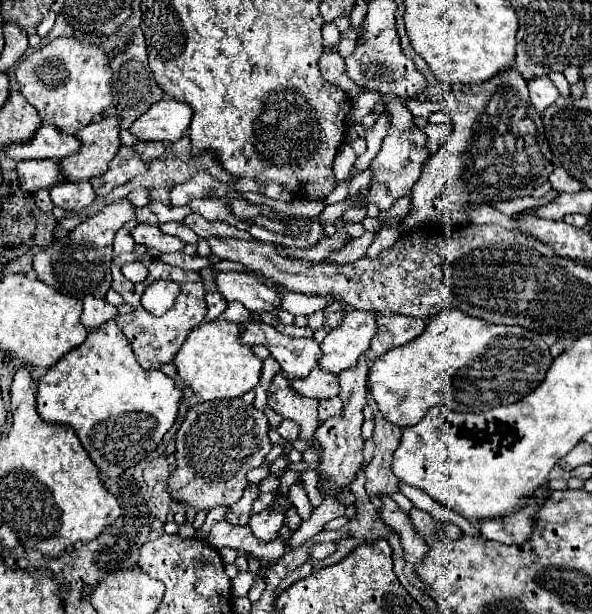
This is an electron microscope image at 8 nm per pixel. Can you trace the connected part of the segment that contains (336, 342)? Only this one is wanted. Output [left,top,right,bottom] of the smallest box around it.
[319,310,375,374]

